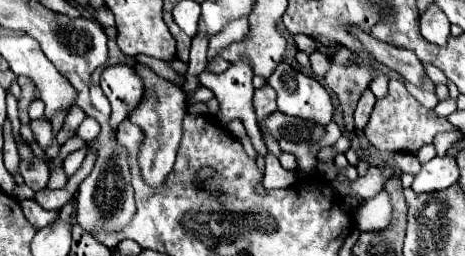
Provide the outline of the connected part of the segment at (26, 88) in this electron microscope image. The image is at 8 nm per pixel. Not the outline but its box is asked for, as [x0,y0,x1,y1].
[17,77,35,107]

